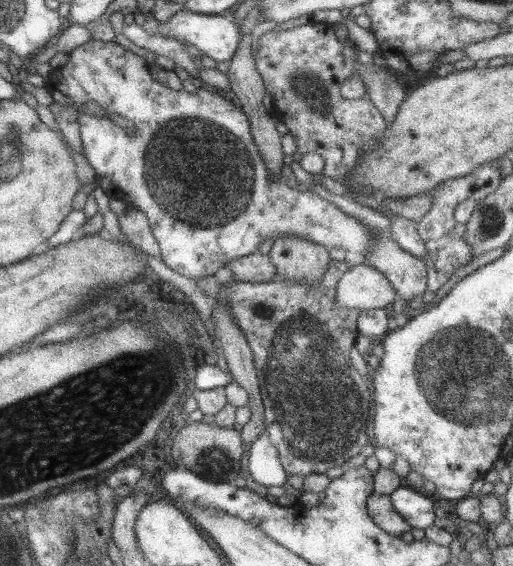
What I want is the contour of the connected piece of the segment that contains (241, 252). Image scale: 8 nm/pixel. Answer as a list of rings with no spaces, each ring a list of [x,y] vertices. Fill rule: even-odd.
[[[91,39],[88,43],[83,43],[73,48],[73,51],[69,51],[67,55],[69,57],[67,63],[49,72],[47,79],[44,80],[43,88],[51,95],[51,98],[55,102],[78,111],[76,121],[80,130],[82,154],[95,172],[98,187],[103,190],[108,198],[120,200],[124,204],[128,204],[145,214],[151,228],[151,233],[159,246],[159,259],[170,270],[193,280],[211,276],[219,267],[224,267],[232,259],[250,254],[261,241],[273,237],[273,235],[276,237],[279,235],[295,235],[295,237],[309,239],[309,241],[322,245],[328,250],[333,249],[333,247],[340,247],[355,262],[360,261],[369,253],[369,243],[373,243],[373,234],[371,234],[371,230],[369,230],[367,225],[362,224],[355,217],[344,214],[333,203],[329,203],[329,201],[326,201],[323,197],[319,197],[319,195],[315,195],[312,191],[298,191],[296,188],[287,187],[281,181],[272,181],[270,183],[269,170],[267,170],[265,162],[261,160],[257,146],[253,143],[247,117],[243,114],[242,109],[237,109],[235,103],[221,91],[207,86],[197,86],[197,93],[187,93],[183,89],[173,91],[173,89],[166,87],[165,84],[157,83],[157,81],[151,79],[148,65],[144,59],[117,45],[113,40],[103,43],[101,40]],[[87,101],[97,102],[102,109],[105,109],[105,113],[111,111],[115,115],[121,115],[121,117],[127,119],[135,127],[135,130],[129,133],[129,131],[125,131],[125,129],[114,125],[106,117],[103,119],[103,117],[86,115],[86,112],[83,109],[79,110],[78,107]]]

